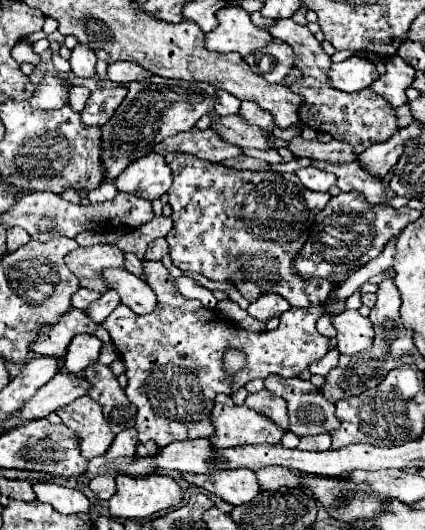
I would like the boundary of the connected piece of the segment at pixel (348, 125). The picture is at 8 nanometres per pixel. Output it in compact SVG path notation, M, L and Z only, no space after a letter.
M279 20L279 22L273 22L271 28L267 26L267 30L269 30L269 34L273 38L279 38L279 40L287 42L293 48L295 66L303 72L303 80L291 84L289 88L293 92L301 94L303 100L305 100L305 106L301 110L301 118L303 118L305 126L309 126L309 128L313 128L317 132L327 132L335 140L349 142L357 156L363 154L369 146L389 140L397 132L395 110L391 108L391 104L385 98L381 98L379 94L375 94L369 88L359 90L355 94L347 94L347 92L335 90L329 84L327 70L331 66L331 58L323 52L321 44L309 32L307 26L299 26L293 20Z

